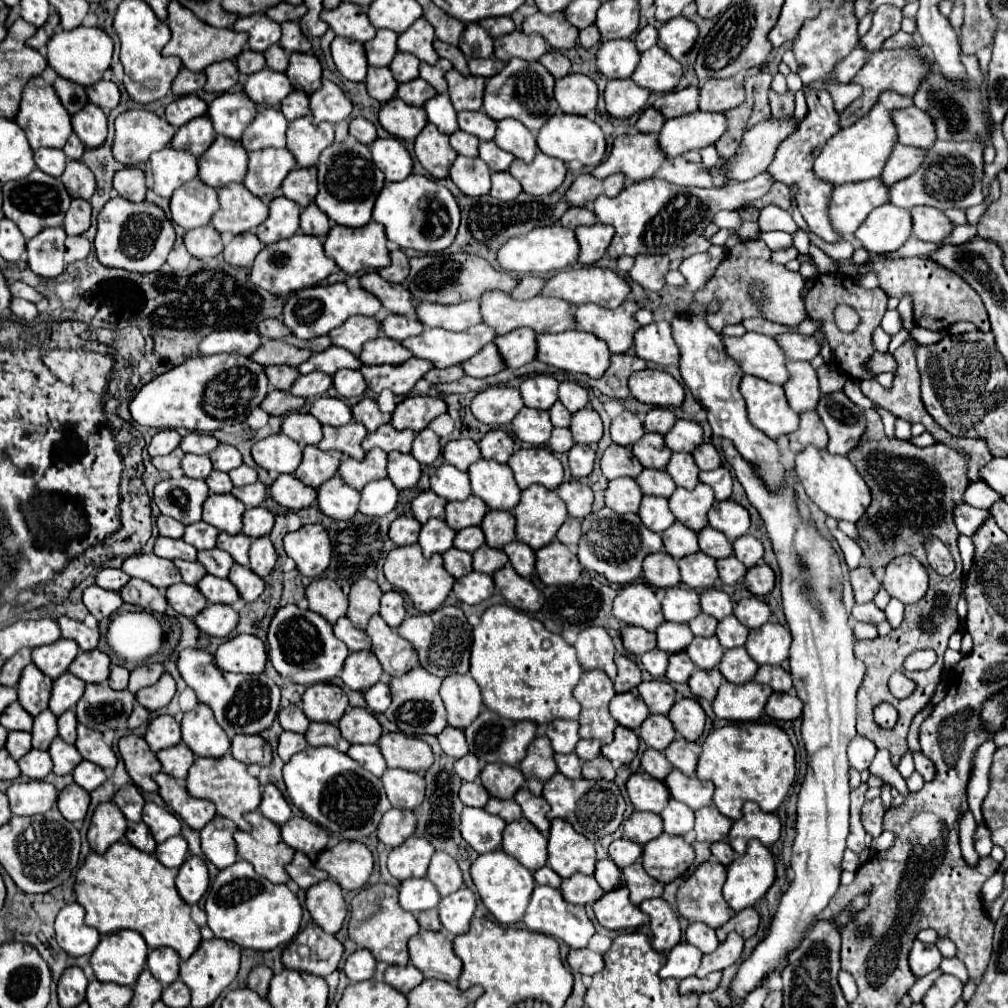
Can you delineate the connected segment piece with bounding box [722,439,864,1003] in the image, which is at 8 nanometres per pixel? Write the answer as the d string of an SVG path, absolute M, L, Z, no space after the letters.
M722 439L726 461L734 467L736 479L742 483L748 501L762 515L774 553L782 571L782 605L788 629L792 633L790 675L796 695L804 703L802 739L808 751L808 769L798 793L796 839L792 845L794 879L782 895L768 937L740 965L732 981L732 1003L744 999L762 977L786 965L786 953L794 941L808 929L816 915L830 903L842 873L842 855L848 837L848 757L846 747L856 737L856 693L862 685L864 663L854 653L854 631L848 625L848 611L842 601L844 579L842 565L832 543L820 535L818 527L800 513L796 491L784 481L778 489L770 489L754 465L750 465L734 447Z

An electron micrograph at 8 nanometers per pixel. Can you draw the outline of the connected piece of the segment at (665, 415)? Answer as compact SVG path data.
M652 407L648 413L646 413L646 419L644 419L644 429L646 431L656 431L656 433L662 433L666 435L672 425L676 423L676 417L670 409L664 409L664 407Z

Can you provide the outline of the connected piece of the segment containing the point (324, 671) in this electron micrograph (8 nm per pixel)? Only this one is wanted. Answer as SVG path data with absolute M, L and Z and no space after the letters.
M284 605L276 611L268 629L268 657L272 667L294 683L312 685L336 677L350 651L332 633L332 625L314 611L302 611L296 605Z

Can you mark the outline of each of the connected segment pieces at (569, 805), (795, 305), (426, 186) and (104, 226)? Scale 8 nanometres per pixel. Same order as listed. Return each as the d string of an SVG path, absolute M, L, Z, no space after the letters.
M556 753L554 757L556 757L556 765L558 765L560 773L550 777L550 781L546 781L544 791L542 791L542 797L552 807L548 813L550 821L554 817L560 817L560 819L568 821L578 833L582 833L590 841L598 841L606 835L612 835L620 827L620 823L624 819L624 809L626 809L626 803L624 803L624 797L622 797L618 785L614 781L604 781L604 779L600 779L600 781L578 779L578 777L582 777L580 775L582 761L578 761L576 753L570 753L570 755Z
M744 241L734 245L726 259L718 265L716 273L706 281L698 293L694 293L694 299L702 305L708 305L712 299L718 299L722 303L720 313L708 315L708 325L714 331L722 331L726 325L740 323L750 317L764 317L772 323L780 323L786 327L798 327L804 319L808 319L804 299L804 277L800 273L788 271L784 265L778 265L770 259L770 249L764 241Z
M412 173L404 181L384 185L376 199L372 219L382 223L388 239L398 243L402 249L416 249L432 255L452 245L460 223L460 209L454 195L444 185Z
M116 197L110 199L98 215L98 233L94 245L100 263L106 267L120 267L136 273L152 273L166 263L166 257L174 247L174 239L174 227L158 205L150 201L130 203L122 197Z

